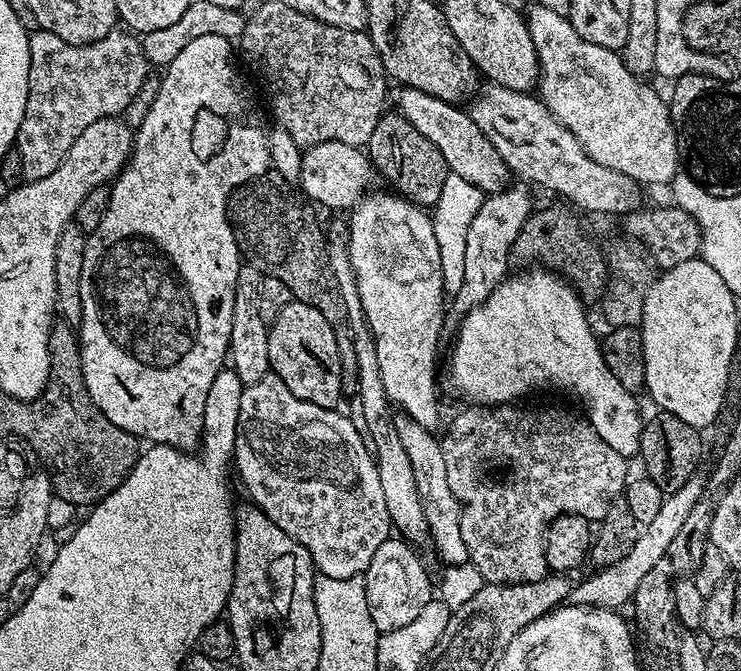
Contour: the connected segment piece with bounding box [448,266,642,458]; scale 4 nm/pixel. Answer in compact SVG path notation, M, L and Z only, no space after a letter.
M536 266L531 270L521 271L520 276L515 274L509 275L497 286L490 294L490 298L486 302L482 302L477 308L471 308L465 316L459 321L460 333L456 336L456 345L452 348L452 361L448 364L448 372L452 375L452 384L458 391L464 392L464 396L476 406L499 406L501 404L511 404L519 401L521 398L527 397L528 392L544 387L557 388L558 391L576 392L576 396L580 396L580 405L583 415L588 423L594 426L594 430L598 434L598 438L602 438L602 442L606 442L606 446L610 446L610 450L618 450L618 454L622 454L626 458L632 458L640 451L640 430L642 427L642 416L640 420L640 408L636 405L637 397L633 393L626 390L626 386L622 386L622 382L618 382L618 378L614 378L614 374L610 374L610 366L606 366L606 358L602 358L602 350L600 349L601 341L596 340L596 336L592 333L592 328L588 325L588 316L586 305L580 299L580 293L568 283L567 280L556 275L555 272L549 272L543 267Z

